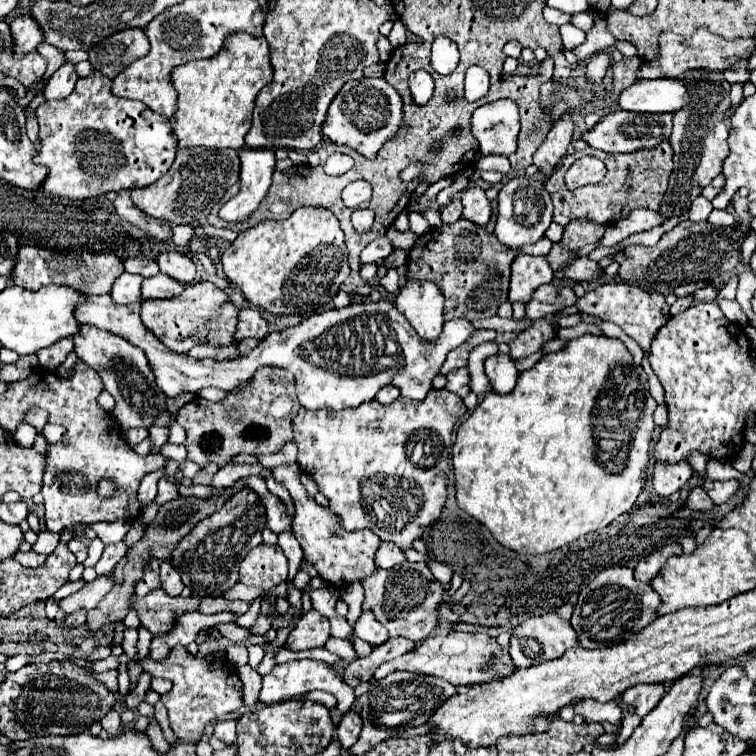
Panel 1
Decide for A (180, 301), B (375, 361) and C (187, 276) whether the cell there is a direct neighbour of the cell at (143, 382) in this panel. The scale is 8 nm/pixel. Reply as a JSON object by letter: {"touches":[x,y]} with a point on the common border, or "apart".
{"A":"apart","B":{"touches":[136,346]},"C":"apart"}

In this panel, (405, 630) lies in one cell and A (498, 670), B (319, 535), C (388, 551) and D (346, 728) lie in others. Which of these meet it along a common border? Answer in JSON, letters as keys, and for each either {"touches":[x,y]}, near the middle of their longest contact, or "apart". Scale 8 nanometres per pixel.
{"A":{"touches":[426,636]},"B":{"touches":[370,575]},"C":{"touches":[392,567]},"D":"apart"}

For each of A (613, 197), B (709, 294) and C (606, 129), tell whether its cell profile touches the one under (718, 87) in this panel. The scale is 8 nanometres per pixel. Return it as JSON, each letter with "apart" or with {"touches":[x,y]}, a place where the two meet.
{"A":{"touches":[670,175]},"B":"apart","C":{"touches":[672,125]}}

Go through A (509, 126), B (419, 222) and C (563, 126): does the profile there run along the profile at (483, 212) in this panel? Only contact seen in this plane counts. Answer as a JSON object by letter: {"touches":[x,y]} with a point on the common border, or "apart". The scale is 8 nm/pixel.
{"A":"apart","B":"apart","C":"apart"}

